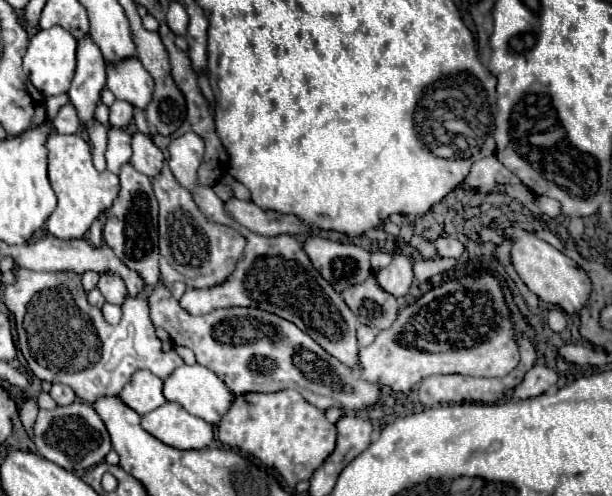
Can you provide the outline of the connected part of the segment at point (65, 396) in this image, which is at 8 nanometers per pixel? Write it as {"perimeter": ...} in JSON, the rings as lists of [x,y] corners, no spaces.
{"perimeter":[[[53,385],[49,395],[57,401],[57,405],[71,405],[75,401],[75,393],[67,385]]]}

